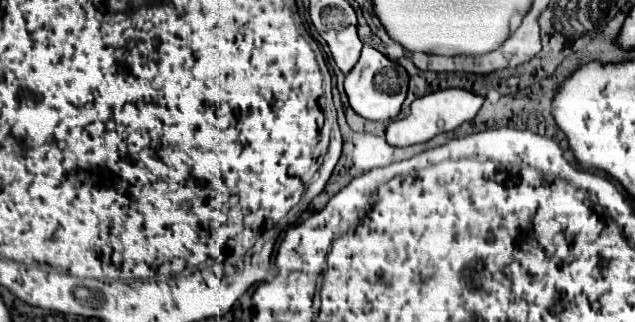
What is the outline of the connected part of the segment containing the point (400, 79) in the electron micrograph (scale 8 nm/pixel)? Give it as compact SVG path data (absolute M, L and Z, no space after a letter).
M363 46L361 58L355 68L345 76L345 94L349 98L349 106L367 120L393 120L397 118L401 104L407 96L407 72L399 64L391 62L379 50L371 46Z

